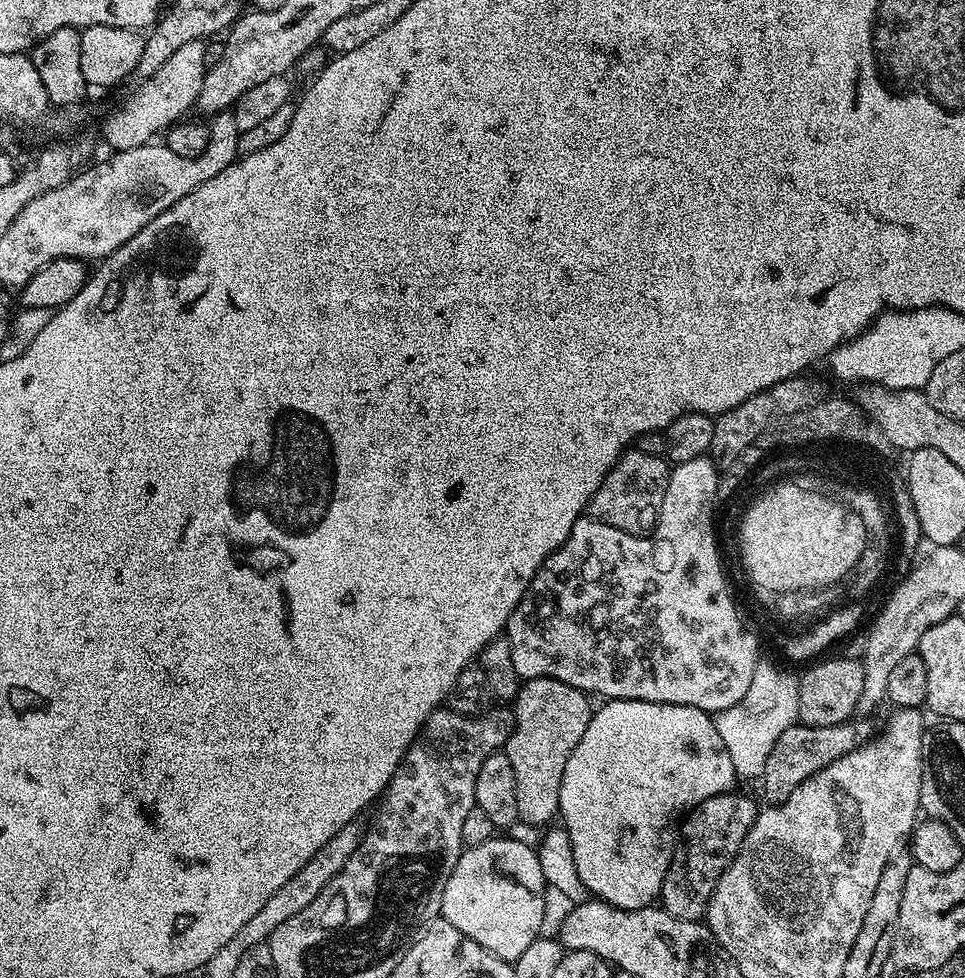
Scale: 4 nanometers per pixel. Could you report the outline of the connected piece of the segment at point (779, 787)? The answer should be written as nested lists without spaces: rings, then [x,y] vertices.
[[[852,718],[845,723],[834,726],[810,726],[795,723],[788,728],[770,750],[762,783],[764,783],[765,801],[779,802],[784,800],[806,778],[810,778],[818,770],[830,766],[838,758],[842,758],[859,744],[864,744],[874,735],[873,721],[868,718]]]

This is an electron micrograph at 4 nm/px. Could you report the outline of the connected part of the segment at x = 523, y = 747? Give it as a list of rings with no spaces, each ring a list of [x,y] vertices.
[[[543,676],[521,683],[520,693],[514,701],[516,725],[507,742],[506,751],[510,758],[510,766],[514,766],[514,794],[518,794],[518,814],[523,823],[544,826],[557,819],[560,811],[562,774],[566,770],[566,762],[574,746],[582,742],[582,734],[586,734],[586,726],[590,726],[592,721],[594,704],[588,700],[591,699],[585,693],[566,682],[558,682],[554,678]]]

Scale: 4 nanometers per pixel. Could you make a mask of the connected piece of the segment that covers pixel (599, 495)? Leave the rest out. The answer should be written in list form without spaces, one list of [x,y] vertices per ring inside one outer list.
[[[635,450],[623,452],[616,465],[602,478],[602,486],[590,498],[587,515],[594,520],[614,526],[623,532],[647,534],[656,527],[662,510],[662,498],[666,498],[670,464],[664,456],[642,454]]]

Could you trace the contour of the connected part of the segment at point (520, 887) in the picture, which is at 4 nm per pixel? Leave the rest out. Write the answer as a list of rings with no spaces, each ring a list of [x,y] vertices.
[[[493,838],[465,847],[460,853],[442,894],[440,916],[490,954],[515,962],[541,935],[544,890],[537,849],[511,838]]]

